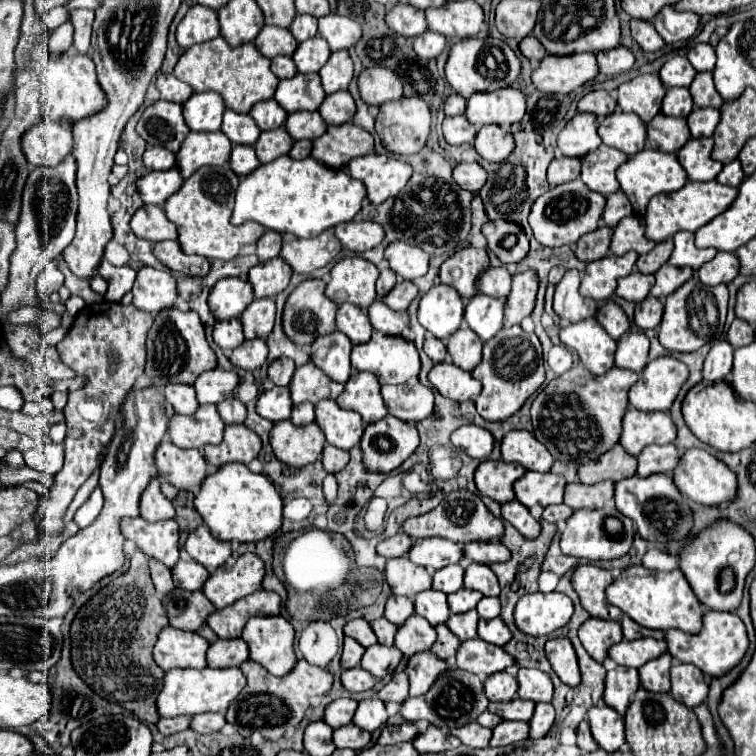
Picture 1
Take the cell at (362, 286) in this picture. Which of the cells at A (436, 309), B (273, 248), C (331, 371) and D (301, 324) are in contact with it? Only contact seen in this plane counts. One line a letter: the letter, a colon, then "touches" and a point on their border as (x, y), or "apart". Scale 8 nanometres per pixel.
A: apart
B: apart
C: apart
D: touches (327, 296)

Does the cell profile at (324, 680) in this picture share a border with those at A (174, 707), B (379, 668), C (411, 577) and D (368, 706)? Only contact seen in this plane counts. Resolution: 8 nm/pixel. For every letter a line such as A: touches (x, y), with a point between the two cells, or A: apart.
A: touches (240, 691)
B: apart
C: apart
D: apart

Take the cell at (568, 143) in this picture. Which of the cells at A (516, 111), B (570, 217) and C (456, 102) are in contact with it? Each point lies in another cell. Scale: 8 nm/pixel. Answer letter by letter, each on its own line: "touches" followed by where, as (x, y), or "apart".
A: apart
B: apart
C: apart

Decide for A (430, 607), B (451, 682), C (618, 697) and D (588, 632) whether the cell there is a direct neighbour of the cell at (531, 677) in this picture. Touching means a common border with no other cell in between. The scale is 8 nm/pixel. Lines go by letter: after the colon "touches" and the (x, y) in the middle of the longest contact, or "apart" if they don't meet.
A: apart
B: apart
C: apart
D: apart

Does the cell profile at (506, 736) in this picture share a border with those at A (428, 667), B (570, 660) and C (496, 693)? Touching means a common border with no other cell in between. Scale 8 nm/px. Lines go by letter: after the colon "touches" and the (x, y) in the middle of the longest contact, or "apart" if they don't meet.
A: apart
B: apart
C: apart

